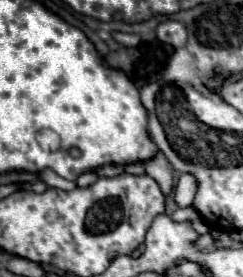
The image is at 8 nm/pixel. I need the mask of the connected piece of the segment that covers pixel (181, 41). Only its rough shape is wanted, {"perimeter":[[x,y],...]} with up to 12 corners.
{"perimeter":[[164,21],[156,37],[172,47],[186,45],[186,29],[178,21]]}

